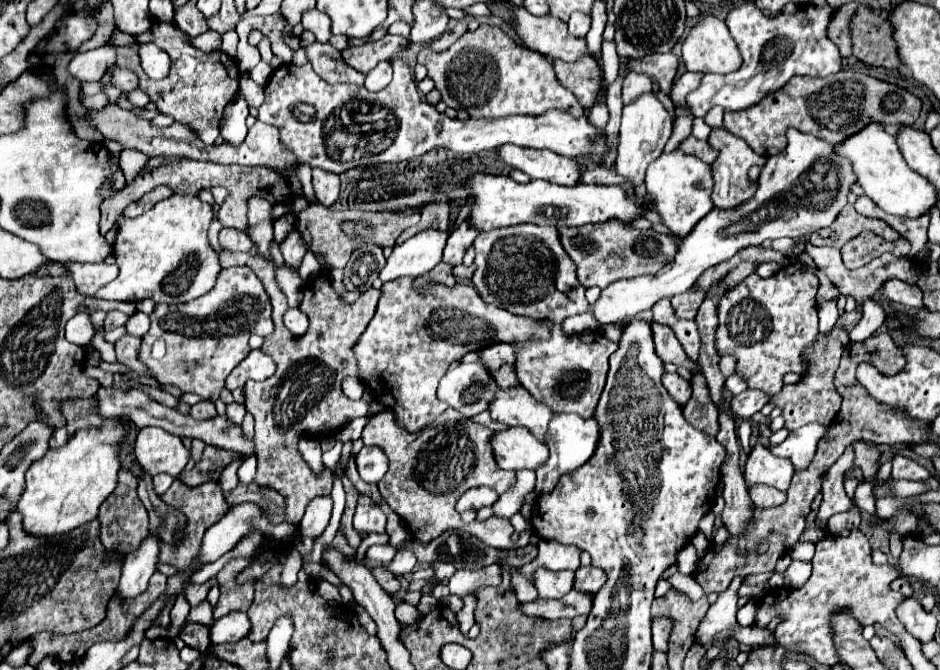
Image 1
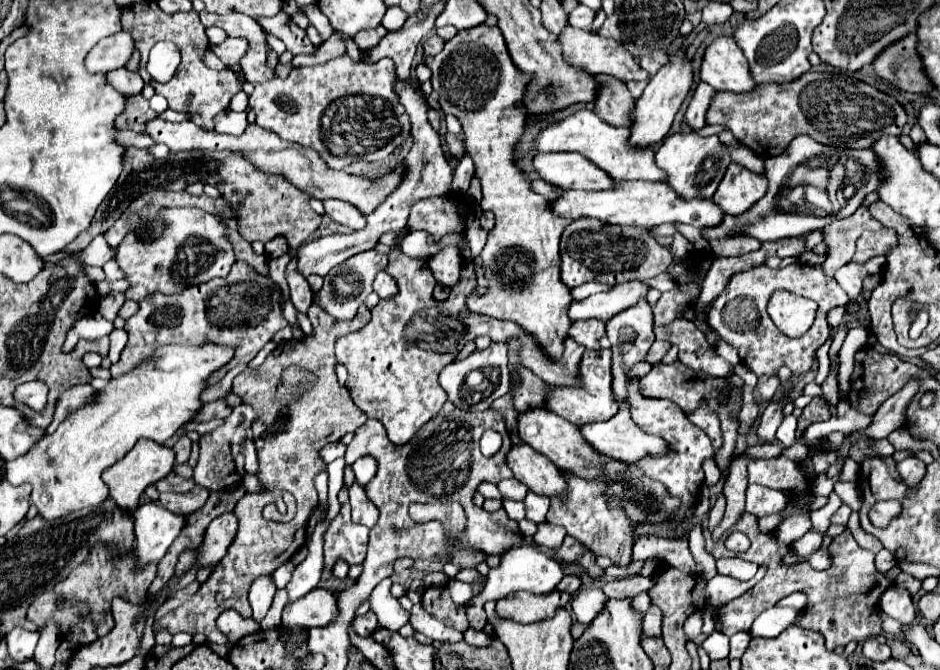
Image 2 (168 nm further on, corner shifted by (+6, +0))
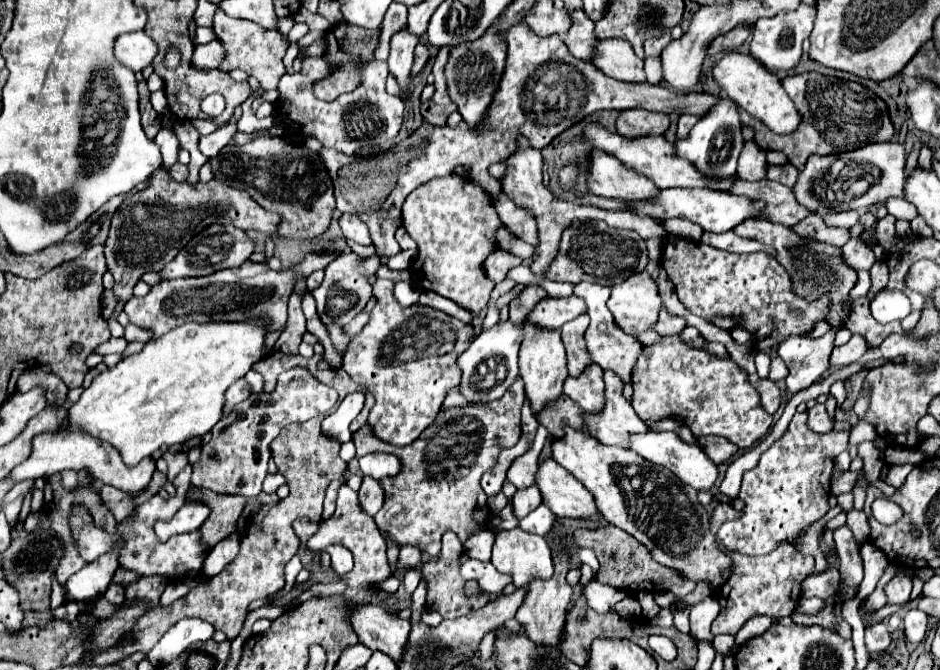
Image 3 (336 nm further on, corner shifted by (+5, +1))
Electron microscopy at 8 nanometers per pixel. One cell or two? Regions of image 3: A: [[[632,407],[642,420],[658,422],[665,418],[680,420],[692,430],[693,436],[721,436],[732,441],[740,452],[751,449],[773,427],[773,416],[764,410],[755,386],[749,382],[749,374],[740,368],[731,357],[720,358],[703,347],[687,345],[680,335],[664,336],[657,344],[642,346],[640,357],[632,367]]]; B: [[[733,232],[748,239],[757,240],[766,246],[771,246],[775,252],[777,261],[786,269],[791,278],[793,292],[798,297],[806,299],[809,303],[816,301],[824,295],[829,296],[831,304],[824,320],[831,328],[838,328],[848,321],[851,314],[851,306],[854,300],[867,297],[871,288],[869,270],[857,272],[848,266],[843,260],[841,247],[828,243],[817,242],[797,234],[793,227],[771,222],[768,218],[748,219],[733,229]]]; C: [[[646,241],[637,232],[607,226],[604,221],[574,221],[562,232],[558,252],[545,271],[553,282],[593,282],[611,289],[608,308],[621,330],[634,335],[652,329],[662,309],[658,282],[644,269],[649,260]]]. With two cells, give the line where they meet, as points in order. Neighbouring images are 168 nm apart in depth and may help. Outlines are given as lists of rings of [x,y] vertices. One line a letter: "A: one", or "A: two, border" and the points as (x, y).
A: one
B: two, border (857, 272), (857, 278), (847, 300), (850, 310)
C: two, border (644, 271), (632, 273), (610, 288)

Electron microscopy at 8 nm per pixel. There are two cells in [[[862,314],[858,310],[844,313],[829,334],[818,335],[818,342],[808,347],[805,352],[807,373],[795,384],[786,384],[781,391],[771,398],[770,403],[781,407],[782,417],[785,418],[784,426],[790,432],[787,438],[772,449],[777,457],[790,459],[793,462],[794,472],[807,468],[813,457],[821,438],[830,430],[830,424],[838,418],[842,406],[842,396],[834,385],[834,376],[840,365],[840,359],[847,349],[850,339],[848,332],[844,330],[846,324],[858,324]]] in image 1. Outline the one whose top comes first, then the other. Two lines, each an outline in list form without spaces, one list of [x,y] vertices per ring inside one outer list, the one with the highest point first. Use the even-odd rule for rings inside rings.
[[[857,309],[844,313],[836,321],[835,327],[829,334],[818,335],[818,342],[814,343],[814,346],[808,347],[805,352],[806,375],[803,375],[798,383],[784,385],[781,391],[771,398],[771,404],[783,409],[784,426],[789,432],[811,422],[830,426],[830,424],[834,424],[834,419],[838,418],[842,406],[842,396],[839,396],[839,392],[835,388],[834,376],[840,365],[841,356],[850,343],[848,332],[844,330],[844,326],[852,323],[858,324],[861,316],[862,314]]]
[[[811,422],[799,429],[790,431],[787,438],[772,449],[777,457],[790,459],[793,462],[794,472],[807,468],[813,457],[821,438],[827,434],[830,426],[822,423]]]

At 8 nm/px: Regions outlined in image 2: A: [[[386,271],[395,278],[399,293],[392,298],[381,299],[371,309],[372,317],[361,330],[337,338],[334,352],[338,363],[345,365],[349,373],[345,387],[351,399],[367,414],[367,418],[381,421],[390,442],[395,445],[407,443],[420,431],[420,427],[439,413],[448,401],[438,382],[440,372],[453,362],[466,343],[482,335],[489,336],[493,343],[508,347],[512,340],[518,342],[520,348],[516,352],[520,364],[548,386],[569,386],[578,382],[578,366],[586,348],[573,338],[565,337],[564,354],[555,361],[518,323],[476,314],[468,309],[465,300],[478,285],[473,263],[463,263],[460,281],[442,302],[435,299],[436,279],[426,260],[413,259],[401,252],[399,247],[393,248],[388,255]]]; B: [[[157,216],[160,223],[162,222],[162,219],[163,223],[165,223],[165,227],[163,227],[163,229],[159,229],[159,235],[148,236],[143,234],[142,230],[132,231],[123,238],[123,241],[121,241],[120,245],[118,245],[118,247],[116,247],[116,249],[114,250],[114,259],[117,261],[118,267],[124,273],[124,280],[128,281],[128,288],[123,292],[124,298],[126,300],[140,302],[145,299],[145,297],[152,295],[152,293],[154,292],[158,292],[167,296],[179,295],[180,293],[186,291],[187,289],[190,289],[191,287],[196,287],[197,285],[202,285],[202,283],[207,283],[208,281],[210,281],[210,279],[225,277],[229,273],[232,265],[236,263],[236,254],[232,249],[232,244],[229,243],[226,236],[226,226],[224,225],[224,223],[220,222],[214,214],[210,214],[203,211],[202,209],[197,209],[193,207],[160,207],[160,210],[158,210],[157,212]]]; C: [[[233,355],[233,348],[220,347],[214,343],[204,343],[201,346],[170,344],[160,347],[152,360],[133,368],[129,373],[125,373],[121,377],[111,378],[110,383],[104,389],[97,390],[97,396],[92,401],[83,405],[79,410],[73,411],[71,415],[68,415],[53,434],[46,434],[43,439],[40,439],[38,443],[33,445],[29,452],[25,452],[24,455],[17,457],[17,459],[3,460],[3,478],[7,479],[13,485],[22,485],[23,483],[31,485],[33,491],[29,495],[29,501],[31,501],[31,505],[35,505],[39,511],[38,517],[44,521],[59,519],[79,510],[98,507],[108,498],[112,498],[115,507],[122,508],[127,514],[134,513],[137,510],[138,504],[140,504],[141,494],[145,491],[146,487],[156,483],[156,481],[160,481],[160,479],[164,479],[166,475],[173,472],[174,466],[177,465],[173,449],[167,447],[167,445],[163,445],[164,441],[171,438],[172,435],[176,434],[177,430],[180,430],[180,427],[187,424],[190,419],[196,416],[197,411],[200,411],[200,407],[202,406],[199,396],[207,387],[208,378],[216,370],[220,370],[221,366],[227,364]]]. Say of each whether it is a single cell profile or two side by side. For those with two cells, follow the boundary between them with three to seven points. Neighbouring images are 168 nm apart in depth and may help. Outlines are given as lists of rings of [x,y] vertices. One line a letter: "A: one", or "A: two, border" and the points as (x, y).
A: one
B: one
C: two, border (162, 444), (141, 437), (121, 459), (102, 474), (110, 497)

